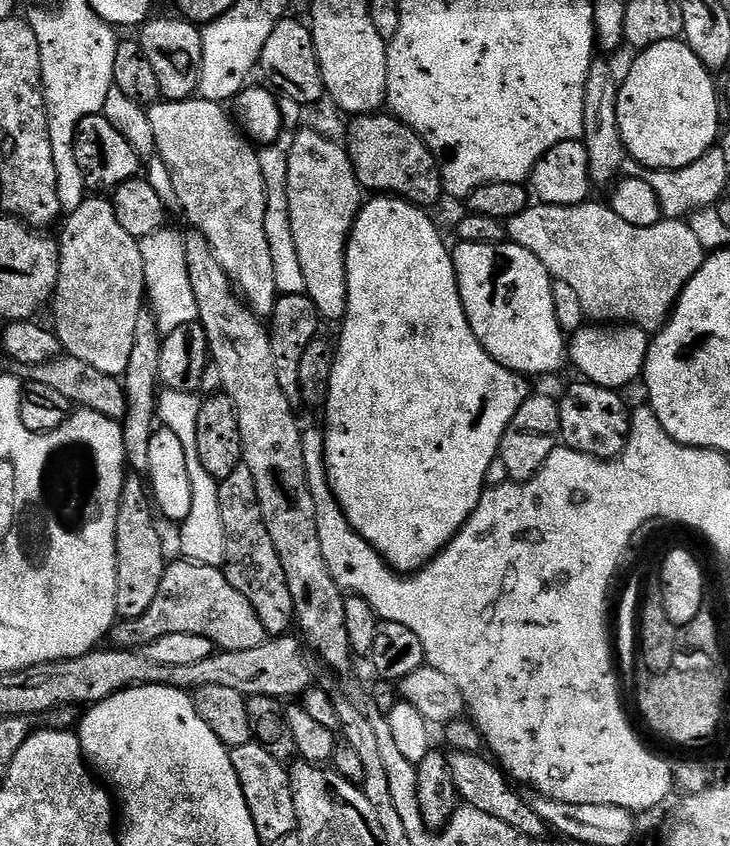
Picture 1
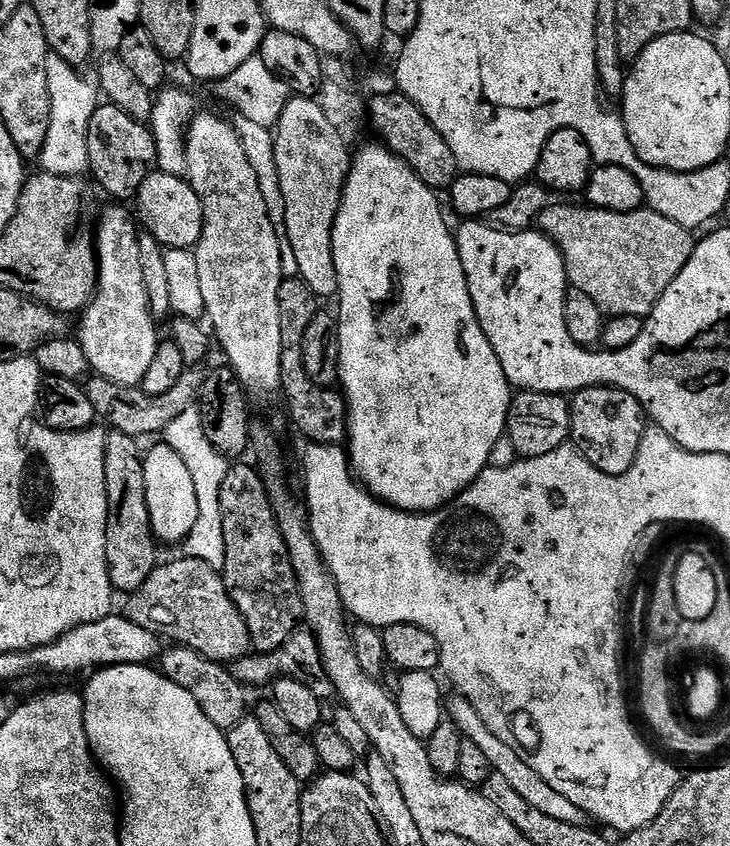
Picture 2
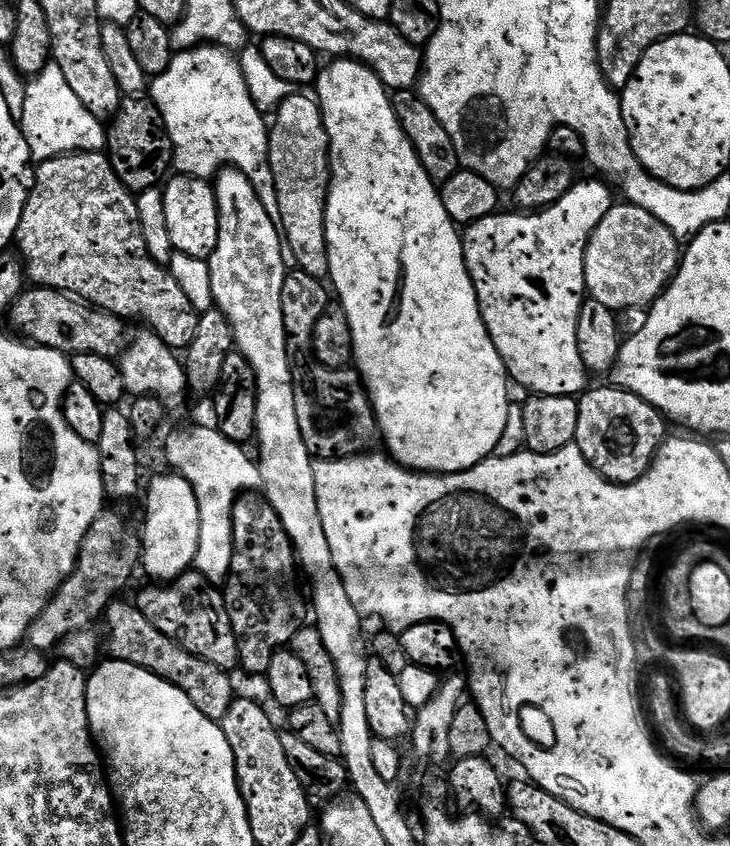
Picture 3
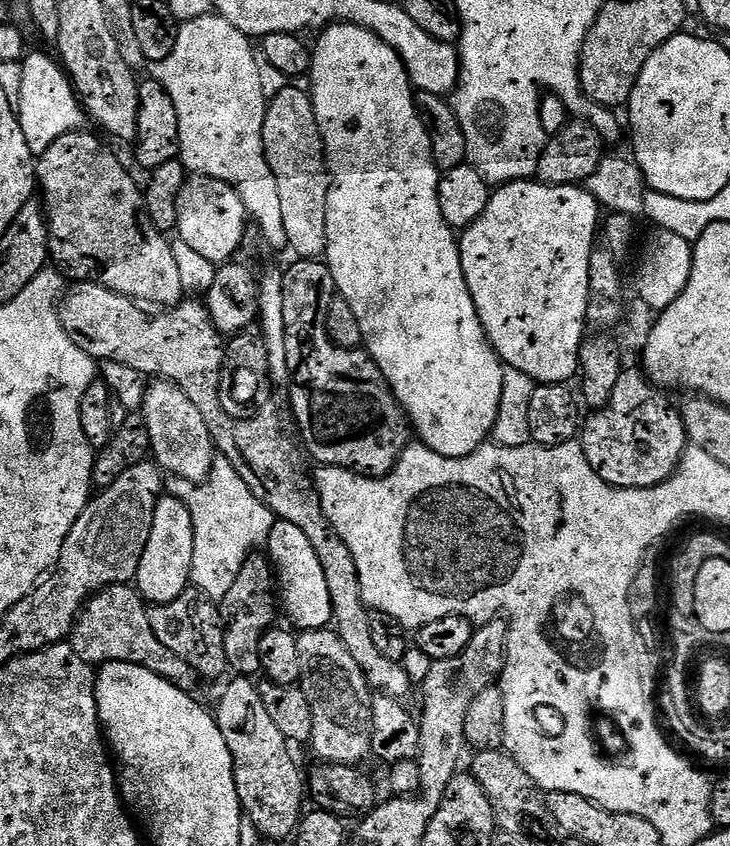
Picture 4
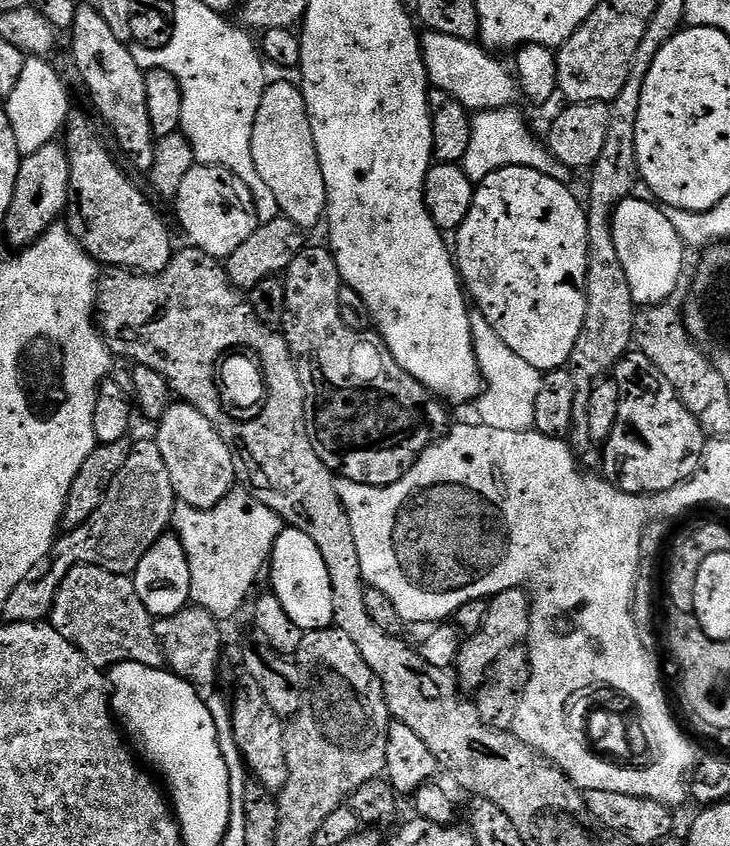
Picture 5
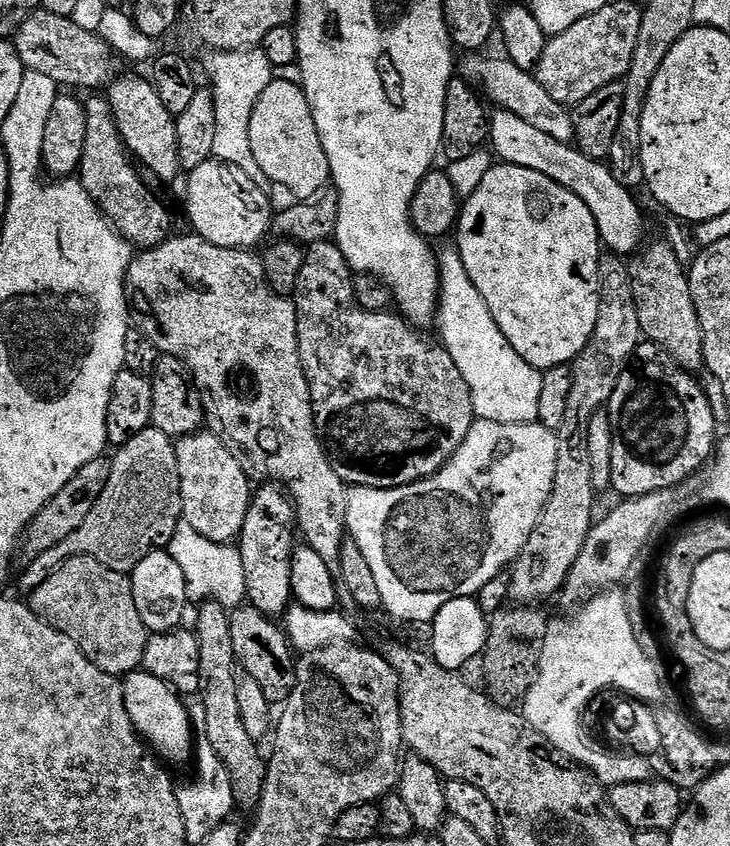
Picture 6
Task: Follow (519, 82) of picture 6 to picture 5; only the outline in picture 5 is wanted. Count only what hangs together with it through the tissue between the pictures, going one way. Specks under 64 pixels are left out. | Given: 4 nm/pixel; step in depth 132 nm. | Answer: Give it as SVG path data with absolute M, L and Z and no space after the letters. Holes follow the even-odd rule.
M425 31L422 36L424 49L424 65L428 70L428 82L433 89L445 92L445 97L459 102L463 108L473 113L504 110L518 99L517 78L511 71L508 72L495 60L491 51L485 50L479 43L463 40L462 38L450 38L450 34L438 34L437 32Z

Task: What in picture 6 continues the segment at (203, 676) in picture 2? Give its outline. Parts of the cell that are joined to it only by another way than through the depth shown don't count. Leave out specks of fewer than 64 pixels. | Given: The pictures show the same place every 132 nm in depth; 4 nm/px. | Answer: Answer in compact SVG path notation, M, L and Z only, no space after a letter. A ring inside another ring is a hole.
M75 556L30 593L30 607L39 620L46 621L54 630L74 641L82 654L86 654L86 658L106 674L123 678L143 665L150 633L142 622L142 614L138 614L138 606L134 606L131 575L110 570L110 566L102 566L102 562L89 556Z

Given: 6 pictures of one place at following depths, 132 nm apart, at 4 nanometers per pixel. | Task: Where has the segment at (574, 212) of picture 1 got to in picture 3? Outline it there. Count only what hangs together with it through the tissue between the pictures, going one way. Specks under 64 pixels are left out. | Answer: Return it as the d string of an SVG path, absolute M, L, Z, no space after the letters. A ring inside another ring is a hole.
M627 202L617 203L598 222L590 242L586 246L586 258L584 259L584 286L587 295L593 300L602 302L602 306L610 306L613 310L620 308L641 308L647 309L651 304L664 293L664 289L672 283L672 277L676 269L682 263L682 244L677 240L674 233L654 214L646 214L638 206Z

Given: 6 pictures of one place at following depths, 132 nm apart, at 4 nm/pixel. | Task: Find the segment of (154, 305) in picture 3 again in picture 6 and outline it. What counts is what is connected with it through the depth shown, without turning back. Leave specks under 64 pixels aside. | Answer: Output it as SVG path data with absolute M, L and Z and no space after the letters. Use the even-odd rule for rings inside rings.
M107 95L89 96L92 97L84 100L86 150L82 150L78 179L84 183L84 189L88 191L92 201L100 207L100 211L112 221L113 228L129 244L140 250L157 248L159 244L169 239L173 231L168 208L144 185L143 178L136 173L137 165L128 147L124 145L124 139L120 136L114 110L110 106Z

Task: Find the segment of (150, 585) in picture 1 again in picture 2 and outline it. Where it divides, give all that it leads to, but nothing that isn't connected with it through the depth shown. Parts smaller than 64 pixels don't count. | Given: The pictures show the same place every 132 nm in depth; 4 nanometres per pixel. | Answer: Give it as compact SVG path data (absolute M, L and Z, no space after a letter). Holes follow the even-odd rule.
M109 431L106 442L106 494L108 495L108 525L106 526L106 562L113 589L117 593L131 594L144 587L146 578L158 567L156 548L158 541L152 533L150 506L146 506L145 453L140 452L141 441L130 434Z

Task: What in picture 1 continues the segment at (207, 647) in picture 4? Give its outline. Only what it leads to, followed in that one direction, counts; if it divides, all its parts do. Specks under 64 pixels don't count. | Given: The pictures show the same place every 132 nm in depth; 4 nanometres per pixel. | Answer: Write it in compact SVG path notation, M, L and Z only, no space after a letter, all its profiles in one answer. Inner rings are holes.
M177 559L177 564L169 563L164 570L162 586L158 586L158 598L146 614L133 620L120 620L112 625L110 640L115 647L121 650L144 650L150 642L158 638L166 638L166 634L198 634L202 638L210 638L210 642L217 649L225 652L234 650L254 650L254 646L262 646L269 639L268 631L262 626L258 614L234 586L224 577L223 571L214 566L202 566L192 560Z

